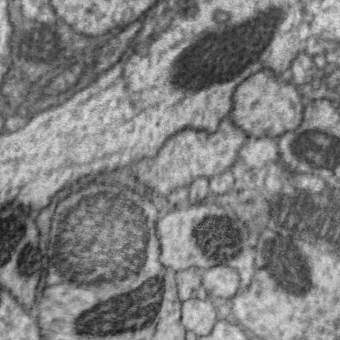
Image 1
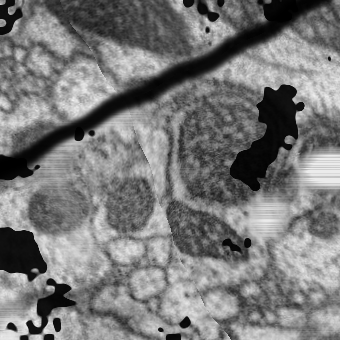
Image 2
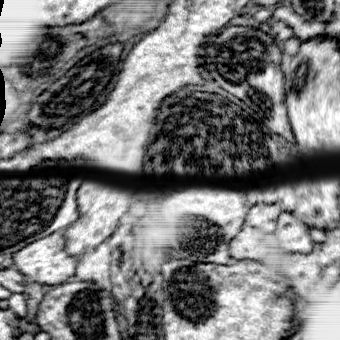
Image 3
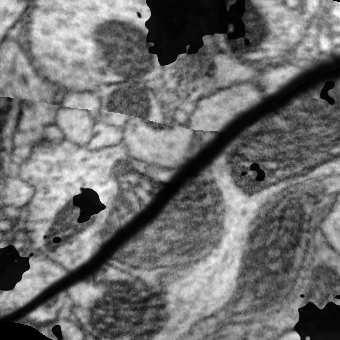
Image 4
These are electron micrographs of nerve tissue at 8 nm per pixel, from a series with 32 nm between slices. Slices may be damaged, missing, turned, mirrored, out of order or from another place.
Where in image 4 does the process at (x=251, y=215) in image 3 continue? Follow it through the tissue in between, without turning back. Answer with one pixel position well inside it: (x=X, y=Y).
(x=102, y=136)

